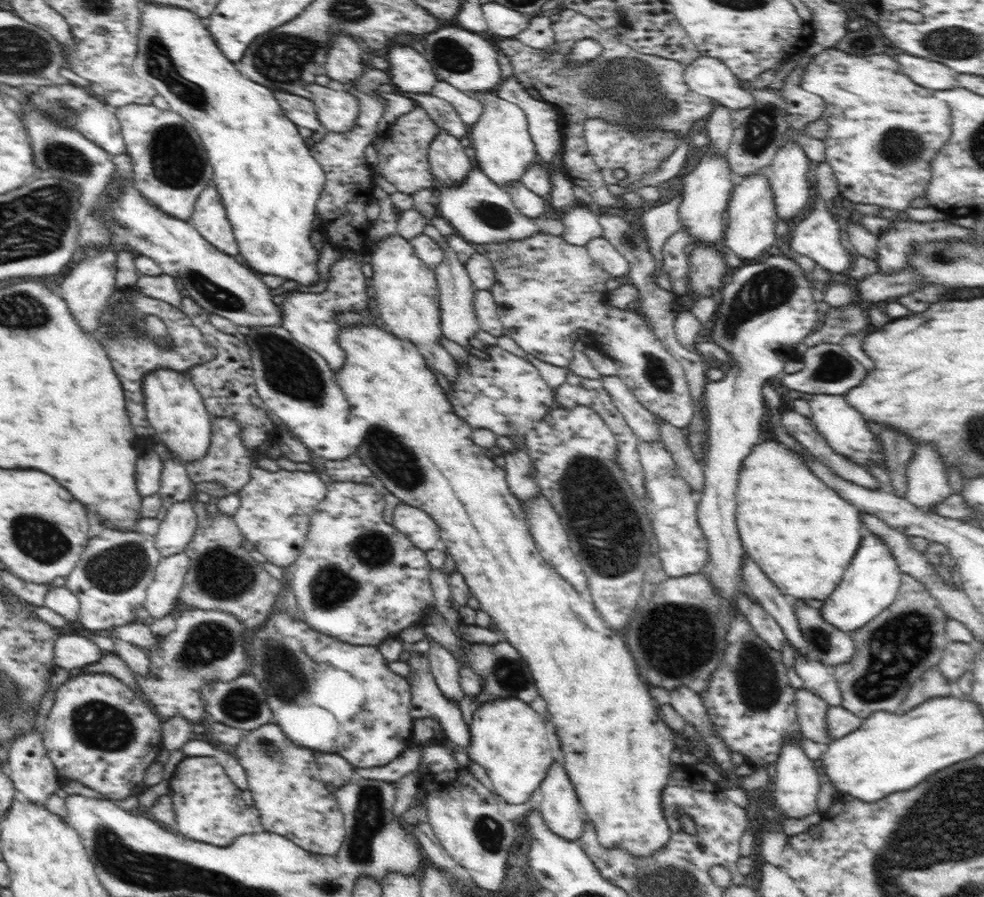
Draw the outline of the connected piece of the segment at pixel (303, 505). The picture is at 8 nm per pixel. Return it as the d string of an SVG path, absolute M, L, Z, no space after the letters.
M258 464L252 467L251 477L246 486L239 490L240 506L233 514L245 540L254 545L255 550L278 566L290 566L304 548L308 528L315 506L324 500L327 484L312 472L270 472Z

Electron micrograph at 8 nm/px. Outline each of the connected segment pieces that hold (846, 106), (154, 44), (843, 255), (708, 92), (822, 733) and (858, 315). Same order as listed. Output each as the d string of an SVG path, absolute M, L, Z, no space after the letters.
M834 48L824 49L806 66L800 85L805 91L816 93L824 99L822 120L830 125L823 140L825 162L836 176L841 196L853 203L876 204L900 215L911 207L912 200L925 197L926 187L932 178L930 162L944 142L948 142L952 130L952 118L946 102L932 96L932 90L914 84L888 54L852 56Z
M148 1L141 2L140 9L141 25L137 34L137 53L133 62L133 71L140 78L152 83L152 87L156 89L157 94L163 96L170 105L170 111L180 114L200 135L208 155L208 162L212 165L212 170L214 171L211 184L218 189L218 193L222 197L222 203L224 203L224 209L226 209L226 215L228 215L228 222L232 225L232 232L238 243L239 253L242 254L249 268L259 275L274 274L274 276L281 276L286 280L295 280L304 286L312 286L318 283L318 276L320 275L318 274L316 263L319 257L318 251L310 241L310 233L312 232L312 224L314 224L316 202L318 202L318 198L320 198L320 194L326 185L325 172L321 164L312 156L311 148L306 145L304 137L298 131L298 127L285 116L278 99L272 93L272 89L242 75L236 69L235 64L226 58L220 47L216 45L210 29L206 27L208 18L202 19L190 10L172 8L171 6L156 6L156 4L150 4Z
M812 210L810 216L794 228L790 248L812 258L832 274L846 273L853 259L840 241L840 229L843 227L845 225L828 210Z
M702 55L685 66L685 81L692 91L726 105L731 111L752 106L754 97L738 82L732 69L718 58Z
M804 688L798 689L795 697L802 736L814 742L830 744L832 738L829 737L825 725L828 703Z
M857 300L842 308L830 308L824 319L820 331L812 332L803 339L802 345L808 348L818 344L841 344L844 338L854 337L856 334L870 328L870 319L865 315L863 305Z

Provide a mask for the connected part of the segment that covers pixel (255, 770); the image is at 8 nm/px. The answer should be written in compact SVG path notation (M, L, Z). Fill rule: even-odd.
M272 722L246 734L242 742L236 746L236 758L245 770L248 788L254 798L254 808L258 811L265 832L284 836L300 848L314 854L326 856L338 854L346 835L343 813L340 811L333 789L330 792L328 785L324 786L320 782L318 765L314 762L316 756L310 748L292 744L280 729L280 725Z

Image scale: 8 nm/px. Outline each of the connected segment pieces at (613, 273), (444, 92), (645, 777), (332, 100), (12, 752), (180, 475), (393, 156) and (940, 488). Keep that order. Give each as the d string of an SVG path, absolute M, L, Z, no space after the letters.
M592 237L586 244L590 256L611 277L624 276L629 271L629 262L626 257L614 248L606 237Z
M436 81L430 93L448 101L456 109L460 119L466 125L474 125L482 116L483 104L448 82Z
M376 324L341 328L337 338L338 345L346 354L346 362L335 372L336 383L348 398L348 402L350 402L350 420L360 422L360 426L364 430L362 442L358 444L358 452L356 453L359 462L368 466L383 482L383 485L392 494L395 494L402 503L419 508L433 518L438 525L443 548L452 555L456 564L456 571L464 576L464 581L470 587L471 595L480 601L480 610L490 615L491 622L498 626L498 631L506 637L506 641L516 648L526 661L530 674L534 676L538 692L548 702L548 712L550 712L550 718L552 718L552 722L556 726L556 734L560 736L560 744L562 744L562 752L564 752L564 761L562 762L564 763L564 769L566 769L566 773L568 773L568 777L570 777L570 781L574 785L574 791L576 791L576 795L581 801L586 818L594 824L597 833L596 838L600 845L606 847L606 849L620 847L620 849L628 851L635 858L652 856L652 852L660 850L672 836L666 817L664 817L662 791L671 775L670 754L672 754L676 744L674 743L673 730L658 717L658 703L649 693L647 683L638 674L637 664L630 655L621 635L602 619L592 603L584 602L581 594L542 558L528 529L525 509L522 508L522 503L518 501L518 497L512 495L512 491L506 482L506 471L494 464L490 452L474 443L474 440L472 440L474 428L464 421L462 417L458 417L454 413L452 403L450 403L450 399L444 392L444 388L438 384L434 372L426 365L428 360L425 360L425 357L418 352L417 347L409 341L401 340L386 329L378 328Z
M304 83L303 87L312 92L316 115L320 120L322 131L336 131L343 133L349 131L358 120L359 100L356 95L347 90L339 89L339 86L322 86L318 83Z
M32 728L32 732L20 734L15 745L10 747L8 751L9 757L4 769L14 783L14 788L30 800L30 803L46 807L48 798L56 795L56 790L62 787L63 779L60 778L46 748L44 748L41 733L38 729Z
M168 368L148 372L143 379L143 392L146 418L169 451L169 456L162 465L158 493L166 504L189 500L194 497L195 490L185 464L203 460L207 456L212 436L210 414L203 396L184 374Z
M417 104L414 110L402 115L382 134L384 146L379 150L378 172L392 183L396 190L407 195L421 188L436 188L437 183L428 163L428 151L440 128L430 119L426 110Z
M922 443L914 447L914 456L907 468L907 481L905 498L930 513L935 513L935 506L953 493L946 466L932 444Z

